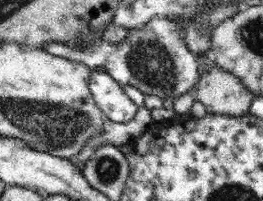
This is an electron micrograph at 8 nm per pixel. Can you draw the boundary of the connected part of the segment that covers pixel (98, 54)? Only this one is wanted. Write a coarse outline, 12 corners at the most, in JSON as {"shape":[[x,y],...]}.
{"shape":[[154,17],[117,44],[42,48],[174,101],[202,76],[178,25]]}

